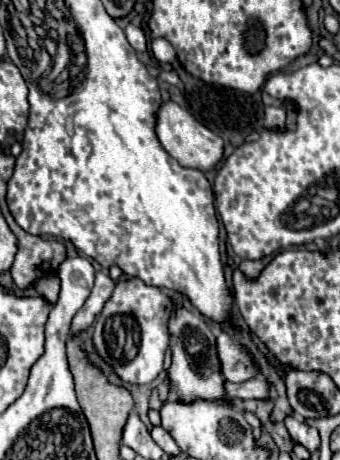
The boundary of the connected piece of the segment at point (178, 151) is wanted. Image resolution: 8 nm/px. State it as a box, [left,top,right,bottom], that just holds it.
[157,102,223,172]

